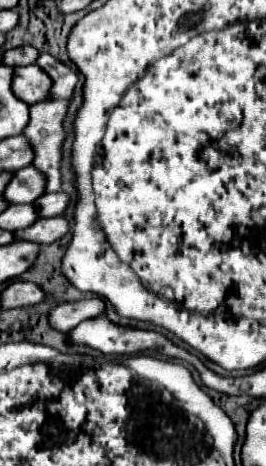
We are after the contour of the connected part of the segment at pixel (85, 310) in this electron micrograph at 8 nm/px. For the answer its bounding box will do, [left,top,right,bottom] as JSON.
[49,298,105,332]

